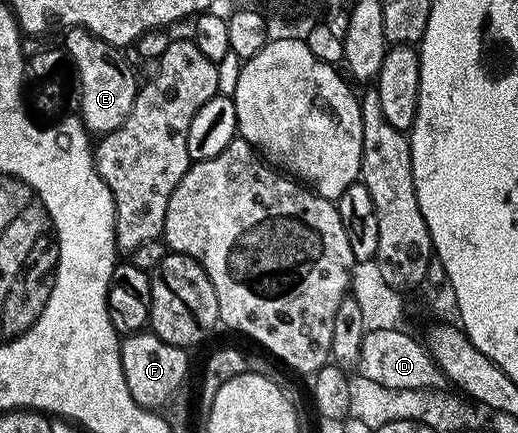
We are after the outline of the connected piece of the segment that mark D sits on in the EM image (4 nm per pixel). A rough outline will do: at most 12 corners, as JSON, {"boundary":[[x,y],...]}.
{"boundary":[[400,326],[366,331],[359,375],[388,389],[447,380],[428,348]]}

